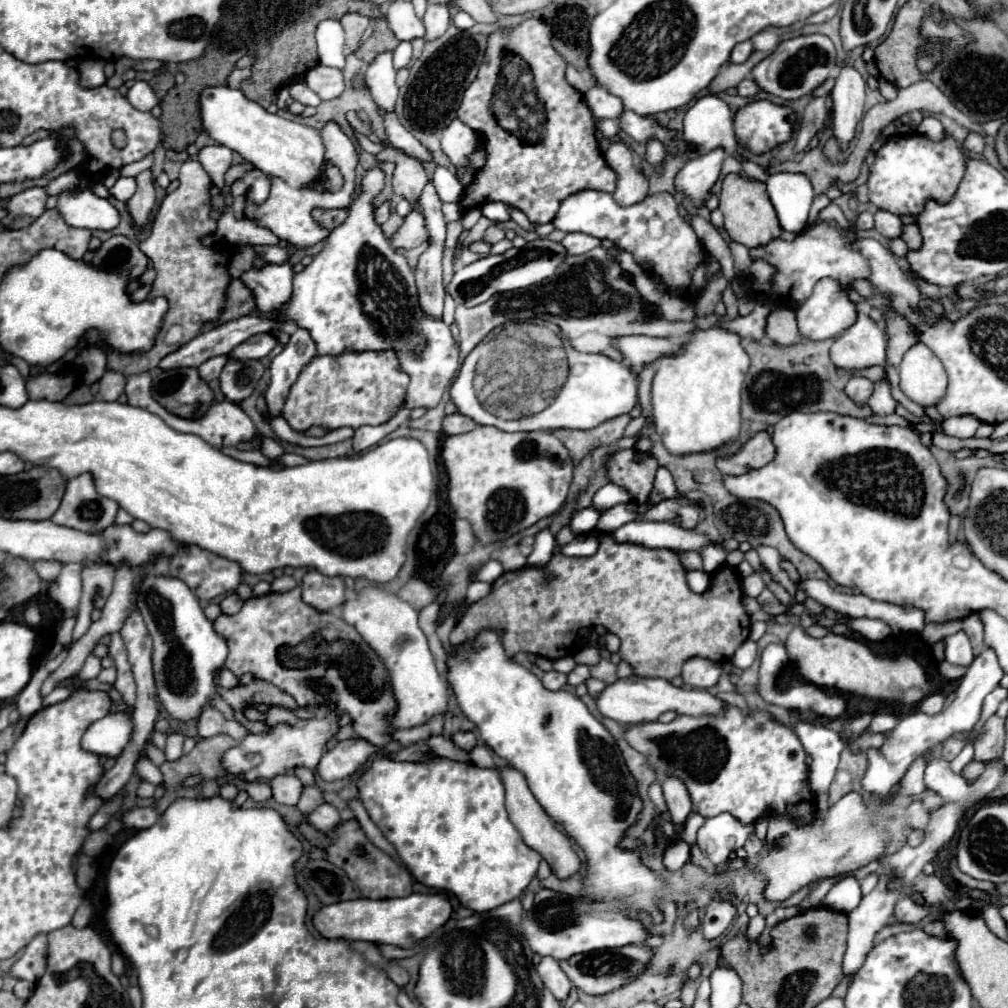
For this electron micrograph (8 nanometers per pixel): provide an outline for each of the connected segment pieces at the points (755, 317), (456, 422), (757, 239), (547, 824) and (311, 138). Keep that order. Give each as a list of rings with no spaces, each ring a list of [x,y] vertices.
[[[758,301],[750,315],[738,317],[736,321],[730,323],[720,323],[720,327],[726,327],[728,331],[736,331],[740,337],[752,335],[754,339],[758,339],[758,335],[764,337],[766,321],[768,321],[768,305],[764,301]]]
[[[454,413],[454,415],[446,415],[444,421],[442,421],[442,433],[446,435],[456,435],[456,433],[466,433],[466,431],[472,431],[476,427],[476,423],[466,417],[466,415],[460,415],[460,413]]]
[[[728,175],[722,181],[722,195],[720,195],[720,211],[724,215],[724,229],[728,231],[730,239],[746,245],[748,249],[766,245],[780,237],[782,227],[778,223],[778,215],[766,195],[766,185],[758,181],[744,179],[740,175]]]
[[[502,767],[500,769],[500,777],[502,777],[502,783],[506,787],[506,811],[510,815],[510,821],[516,825],[516,829],[520,831],[524,843],[532,849],[536,849],[552,867],[552,871],[560,877],[560,879],[568,879],[570,875],[578,873],[580,869],[580,859],[578,855],[574,853],[572,849],[572,841],[570,837],[566,837],[554,823],[552,819],[544,813],[544,809],[540,807],[540,803],[536,801],[534,793],[530,791],[528,783],[526,783],[526,777],[514,769],[514,767]]]
[[[228,85],[206,87],[206,91],[202,91],[202,95],[200,95],[200,113],[202,113],[202,127],[210,135],[210,139],[240,153],[244,157],[244,161],[262,169],[266,175],[280,177],[286,183],[290,183],[292,187],[306,187],[310,181],[314,181],[320,175],[320,165],[324,163],[324,145],[322,145],[318,131],[312,127],[294,123],[290,119],[284,119],[280,115],[268,113],[256,101],[248,99],[240,89],[232,89]]]

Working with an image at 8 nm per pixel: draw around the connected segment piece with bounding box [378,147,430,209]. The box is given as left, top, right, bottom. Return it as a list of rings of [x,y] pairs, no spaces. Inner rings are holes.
[[[386,147],[382,153],[378,153],[378,161],[396,163],[396,171],[392,177],[394,191],[398,195],[402,195],[404,199],[408,199],[414,209],[418,209],[418,199],[420,199],[426,183],[430,181],[430,173],[422,167],[422,163],[418,159],[404,155],[402,151],[398,151],[394,147]]]

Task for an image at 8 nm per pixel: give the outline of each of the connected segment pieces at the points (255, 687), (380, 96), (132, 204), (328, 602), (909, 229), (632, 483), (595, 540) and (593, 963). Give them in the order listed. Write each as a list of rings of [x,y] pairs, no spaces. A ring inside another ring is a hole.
[[[262,681],[262,683],[248,683],[248,685],[242,685],[242,687],[236,687],[236,689],[230,689],[230,691],[220,691],[220,695],[234,707],[234,709],[246,709],[250,705],[256,705],[256,703],[264,703],[264,705],[280,705],[280,707],[286,707],[286,709],[296,709],[296,703],[294,699],[280,691],[278,687]]]
[[[382,53],[370,63],[366,71],[366,85],[380,111],[394,111],[398,87],[396,87],[396,69],[392,67],[392,53]]]
[[[142,171],[140,175],[136,175],[136,179],[138,179],[138,191],[128,201],[128,211],[130,211],[132,221],[136,225],[144,227],[146,221],[148,221],[148,215],[154,207],[154,199],[156,199],[154,177],[152,177],[150,171]]]
[[[312,569],[302,579],[302,599],[318,611],[330,611],[344,603],[344,581],[342,577],[322,575]]]
[[[908,223],[908,225],[904,225],[900,237],[906,241],[908,249],[918,249],[918,247],[922,245],[922,235],[920,235],[916,223]]]
[[[618,451],[608,461],[610,481],[628,489],[634,495],[634,501],[644,503],[652,491],[656,477],[658,461],[652,455],[646,455],[642,461],[634,461],[634,451]]]
[[[586,533],[576,535],[576,539],[568,545],[564,545],[560,551],[564,555],[576,555],[576,557],[592,557],[600,547],[600,535],[602,533]]]
[[[626,945],[626,947],[618,947],[618,949],[600,949],[600,951],[592,951],[586,955],[572,955],[570,959],[560,961],[560,967],[568,975],[568,979],[572,981],[574,987],[582,989],[588,995],[604,995],[604,993],[628,983],[630,979],[634,979],[644,969],[644,965],[648,963],[650,957],[652,957],[652,953],[644,947]]]

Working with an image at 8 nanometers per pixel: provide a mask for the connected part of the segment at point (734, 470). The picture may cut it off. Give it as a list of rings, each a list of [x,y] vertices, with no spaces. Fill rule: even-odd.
[[[758,431],[734,455],[720,457],[718,469],[724,475],[738,475],[766,465],[772,457],[774,457],[774,445],[770,435],[766,431]]]

